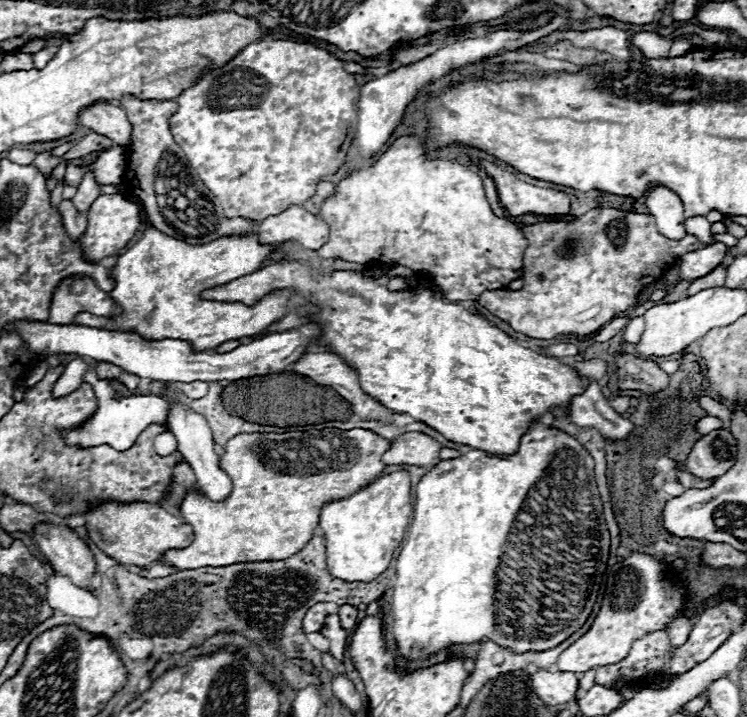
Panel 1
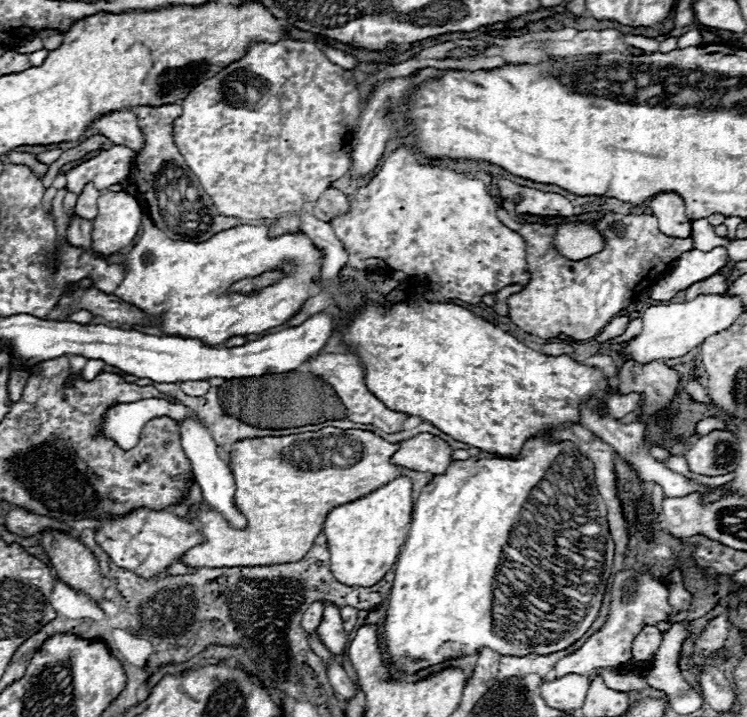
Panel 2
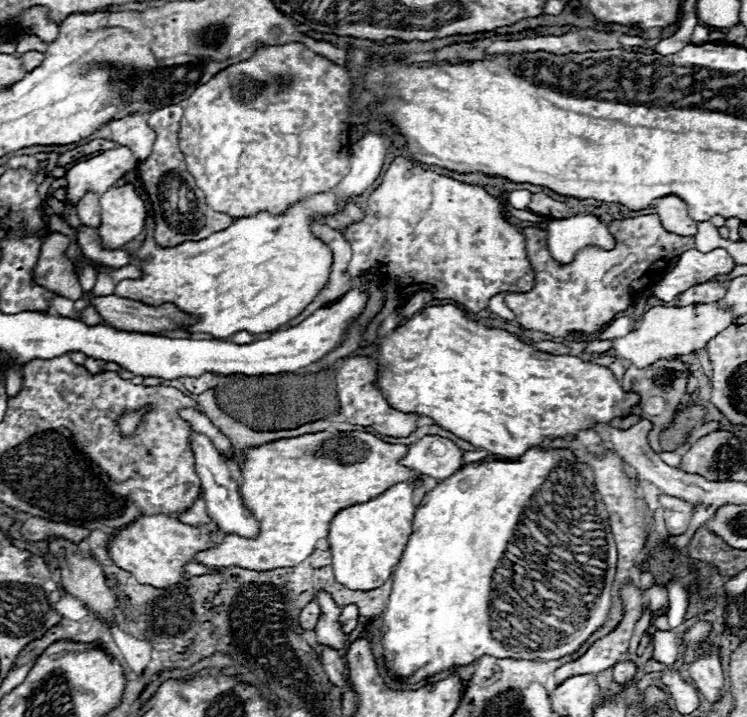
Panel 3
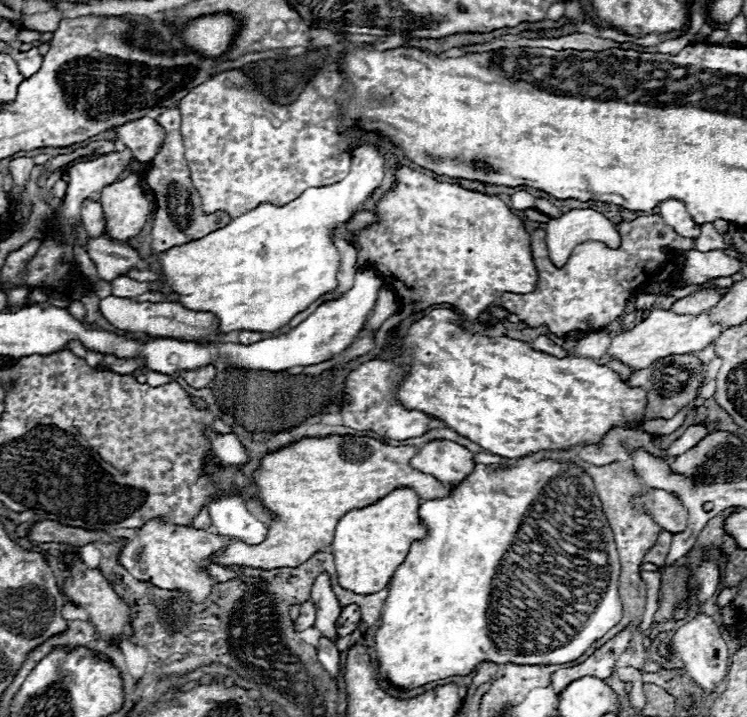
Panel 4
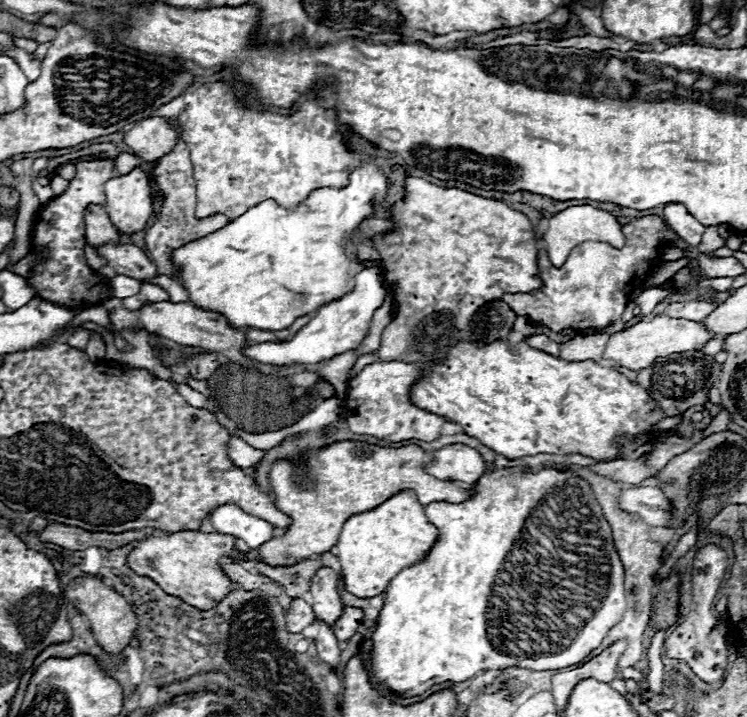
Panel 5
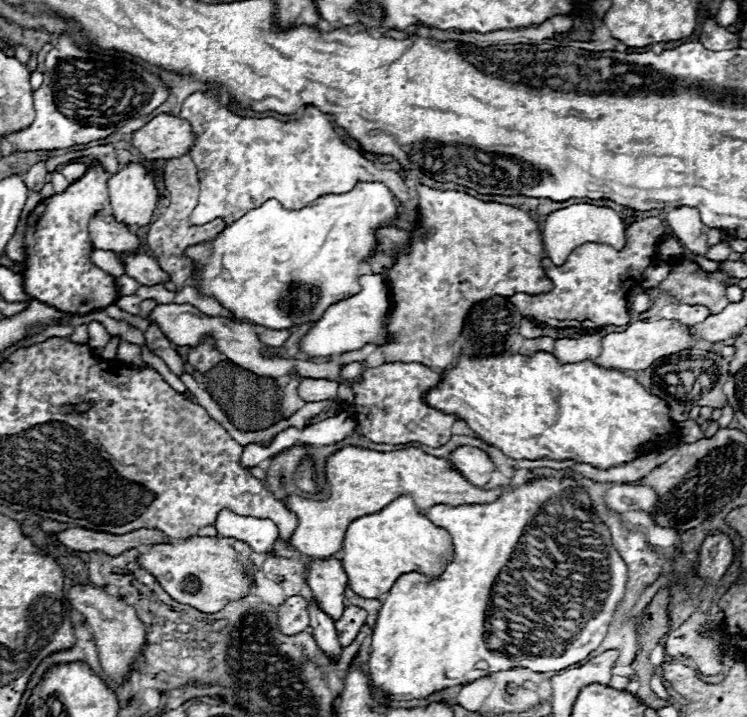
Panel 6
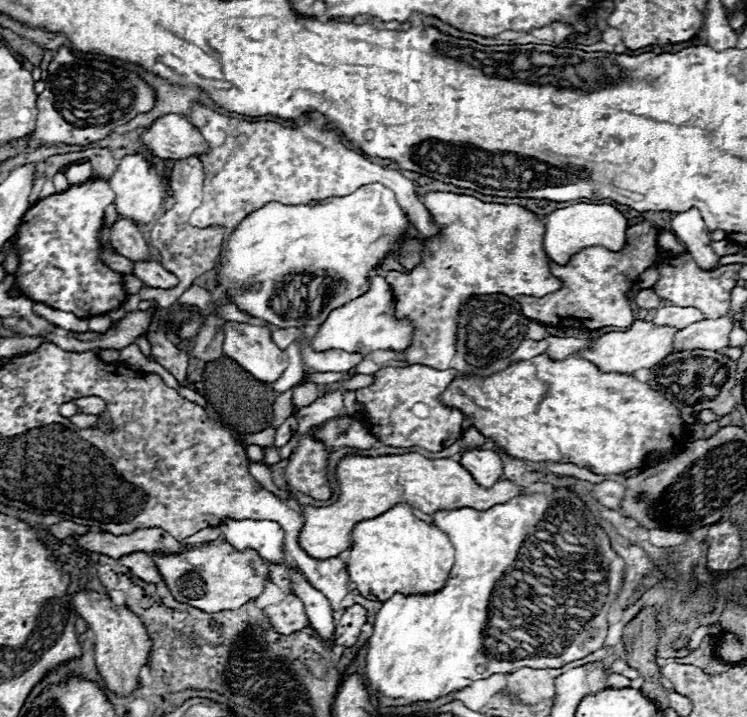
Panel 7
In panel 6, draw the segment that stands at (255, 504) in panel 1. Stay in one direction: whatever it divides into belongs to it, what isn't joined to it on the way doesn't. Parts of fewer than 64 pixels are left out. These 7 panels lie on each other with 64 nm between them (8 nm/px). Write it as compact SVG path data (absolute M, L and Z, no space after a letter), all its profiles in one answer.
M346 446L326 462L326 480L330 484L330 500L304 500L300 496L288 498L288 508L298 516L298 528L290 538L290 546L300 554L314 558L328 558L342 550L344 534L352 520L380 512L398 496L410 496L418 512L426 514L436 504L488 504L502 496L504 488L478 488L470 484L444 458L424 454L420 448L406 448L396 452L374 452Z

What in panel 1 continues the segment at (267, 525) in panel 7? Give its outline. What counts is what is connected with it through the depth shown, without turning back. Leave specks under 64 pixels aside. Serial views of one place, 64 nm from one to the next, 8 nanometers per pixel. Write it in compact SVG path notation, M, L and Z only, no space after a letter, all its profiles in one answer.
M174 404L172 410L170 410L170 416L168 416L168 428L170 432L176 436L178 440L178 450L182 452L184 460L192 466L194 474L196 474L196 480L198 480L198 488L202 490L202 494L208 498L208 500L214 500L214 502L224 502L230 492L232 492L232 480L230 476L220 468L220 458L218 454L214 452L214 440L212 440L212 432L206 424L206 420L192 412L190 408L182 406L182 404Z

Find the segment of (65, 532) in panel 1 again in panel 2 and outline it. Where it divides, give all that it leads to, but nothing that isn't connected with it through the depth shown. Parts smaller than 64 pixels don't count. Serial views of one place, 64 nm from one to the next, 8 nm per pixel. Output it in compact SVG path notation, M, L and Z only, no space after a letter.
M42 532L40 540L50 556L52 568L58 572L58 578L76 592L90 596L100 606L106 600L106 588L102 584L102 574L94 554L80 540L64 532Z

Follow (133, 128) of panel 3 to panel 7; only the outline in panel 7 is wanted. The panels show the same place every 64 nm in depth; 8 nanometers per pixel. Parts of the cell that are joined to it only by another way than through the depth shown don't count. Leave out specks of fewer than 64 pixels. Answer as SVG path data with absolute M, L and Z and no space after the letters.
M166 114L158 118L144 134L142 142L152 156L182 160L196 154L208 152L208 144L198 132L198 128L188 122L188 118L178 114Z

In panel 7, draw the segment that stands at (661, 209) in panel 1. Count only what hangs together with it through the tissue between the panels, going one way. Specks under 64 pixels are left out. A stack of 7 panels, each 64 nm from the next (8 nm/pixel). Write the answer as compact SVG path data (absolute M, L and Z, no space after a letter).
M696 208L682 214L674 214L672 232L678 236L678 240L684 244L684 248L690 252L690 256L702 270L712 270L718 264L720 256L710 248L710 230L706 228Z

